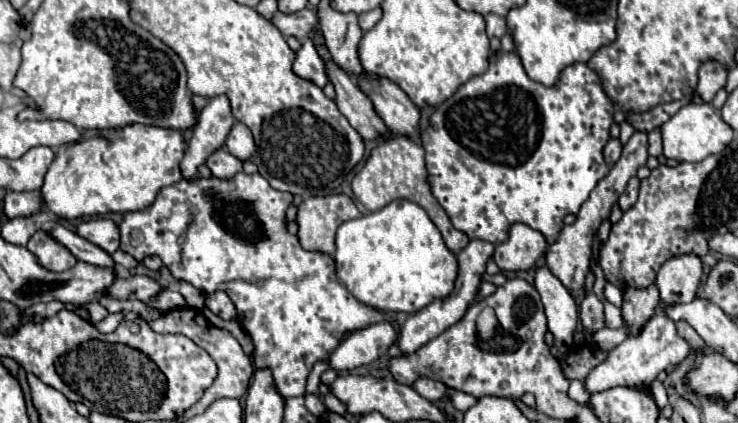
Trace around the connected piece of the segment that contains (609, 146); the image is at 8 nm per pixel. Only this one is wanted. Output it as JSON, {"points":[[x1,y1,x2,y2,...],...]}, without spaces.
{"points":[[610,139,606,143,606,147,604,147,604,159,606,159,606,163,612,167,620,159,620,155,622,155,622,143,620,143,620,139]]}

